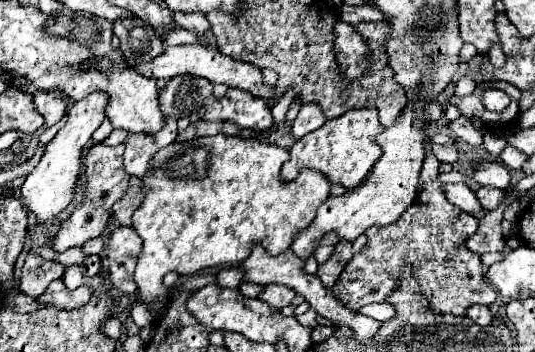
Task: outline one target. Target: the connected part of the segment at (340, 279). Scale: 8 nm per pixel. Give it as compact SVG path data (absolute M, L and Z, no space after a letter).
M433 179L415 197L411 207L399 217L397 223L369 227L365 233L369 239L367 245L355 253L349 263L347 257L351 251L339 245L333 255L319 265L317 277L325 287L333 287L335 299L339 299L351 311L359 311L369 303L383 303L385 297L395 289L399 267L405 263L415 265L423 295L437 313L465 315L467 307L475 303L491 305L497 299L495 289L485 281L481 257L465 247L465 241L477 231L477 219L451 205L445 199L441 185L443 183L439 179Z

